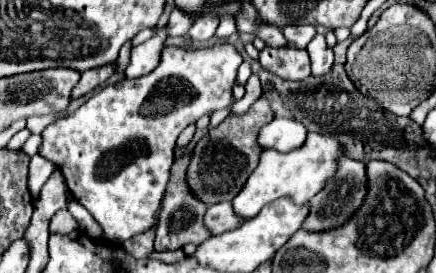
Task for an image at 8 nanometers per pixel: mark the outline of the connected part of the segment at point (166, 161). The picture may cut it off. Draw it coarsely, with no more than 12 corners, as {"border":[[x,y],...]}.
{"border":[[229,44],[163,48],[43,130],[121,244],[153,226],[177,136],[233,104]]}

